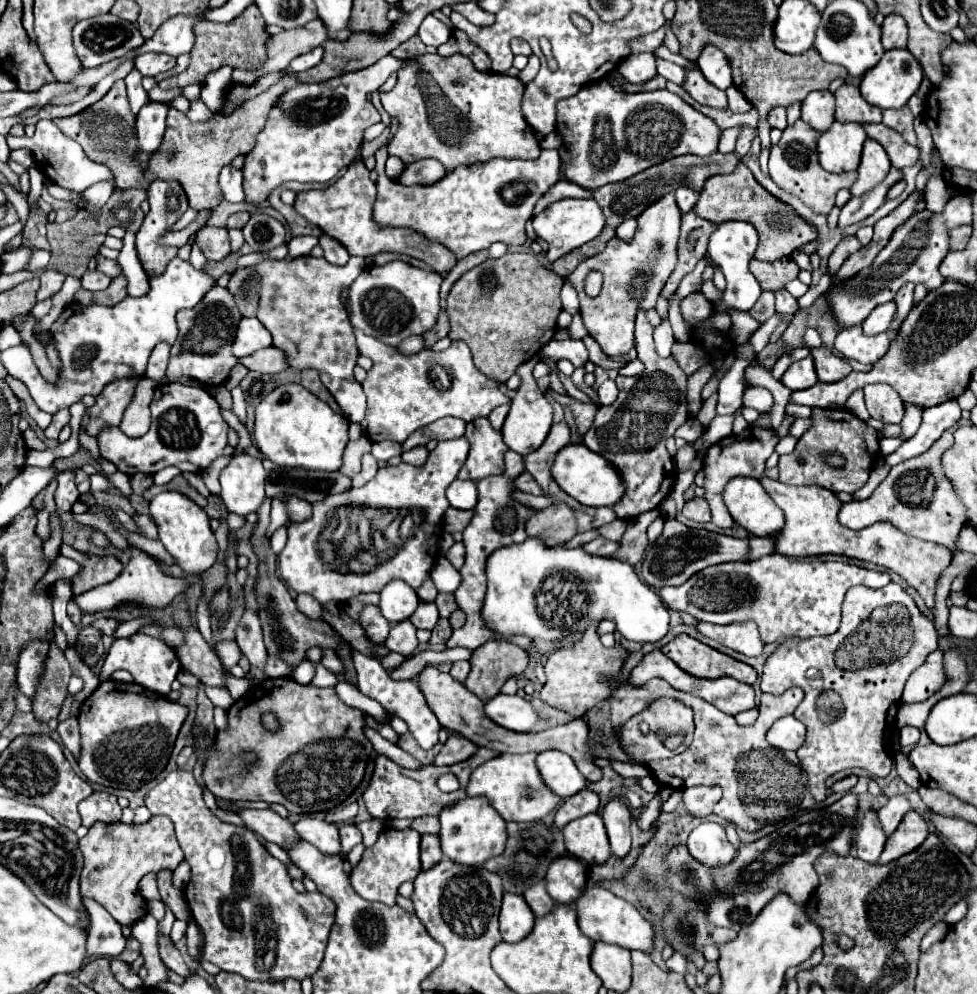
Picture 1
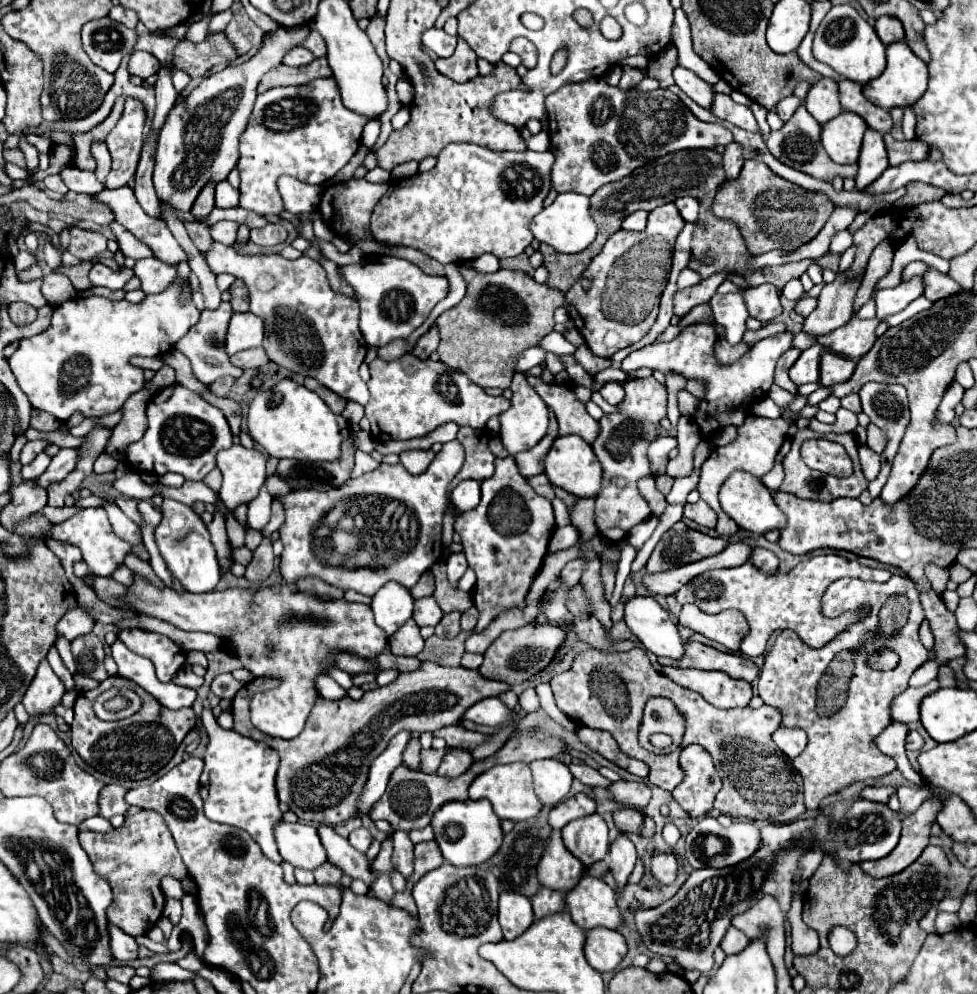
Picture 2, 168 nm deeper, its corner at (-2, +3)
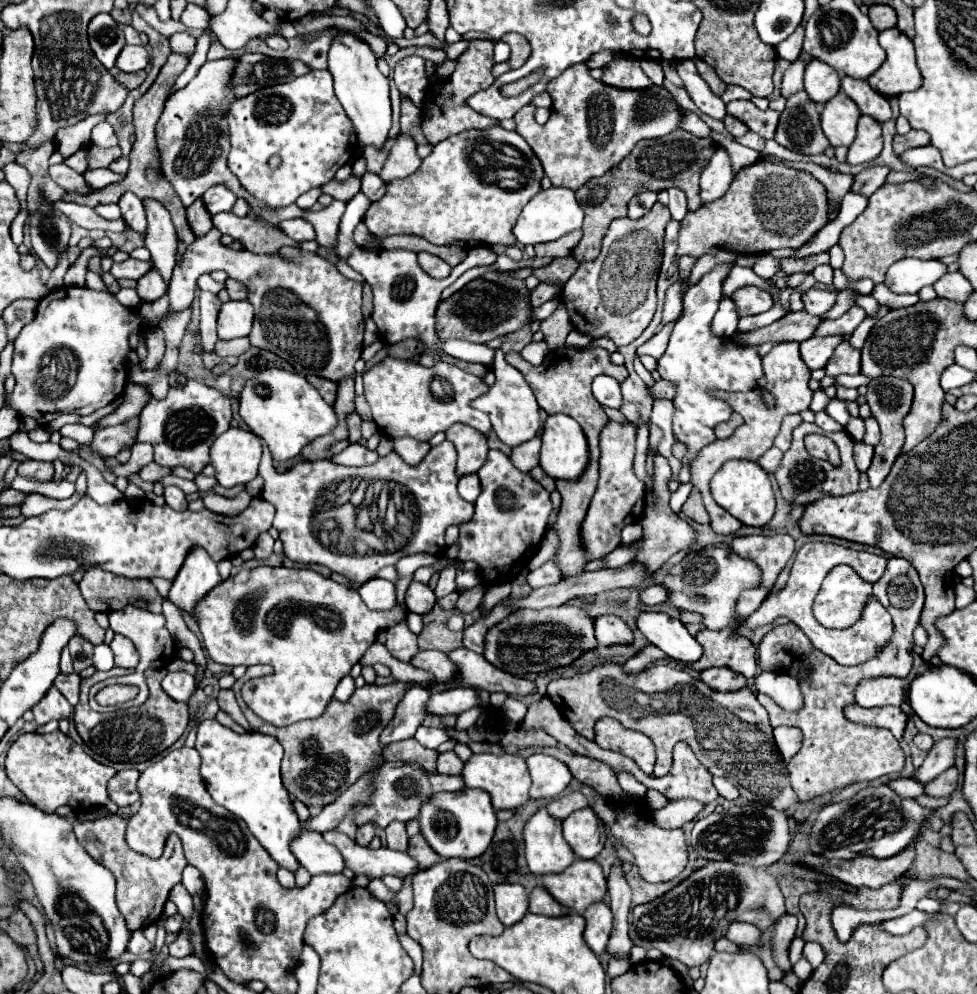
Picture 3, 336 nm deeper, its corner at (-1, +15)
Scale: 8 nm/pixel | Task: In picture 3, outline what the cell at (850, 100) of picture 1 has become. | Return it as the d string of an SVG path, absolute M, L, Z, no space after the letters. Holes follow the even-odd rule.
M842 76L842 90L858 104L862 114L876 118L878 122L886 122L892 118L892 110L888 98L880 92L872 90L866 80L856 80L850 76Z

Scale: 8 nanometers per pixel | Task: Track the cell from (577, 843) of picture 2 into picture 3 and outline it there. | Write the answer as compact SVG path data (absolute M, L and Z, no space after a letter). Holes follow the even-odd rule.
M590 808L572 812L572 816L562 822L562 828L564 840L580 858L594 858L596 854L600 854L608 838L604 824Z

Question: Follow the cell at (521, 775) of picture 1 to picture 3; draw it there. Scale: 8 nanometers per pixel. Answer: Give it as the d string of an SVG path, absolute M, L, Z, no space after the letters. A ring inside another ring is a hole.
M472 754L468 762L464 762L462 770L462 780L468 788L480 788L486 790L492 798L494 810L512 810L522 806L530 796L530 776L528 776L528 766L524 758L514 756L514 754L504 754L504 756L494 756L494 754Z

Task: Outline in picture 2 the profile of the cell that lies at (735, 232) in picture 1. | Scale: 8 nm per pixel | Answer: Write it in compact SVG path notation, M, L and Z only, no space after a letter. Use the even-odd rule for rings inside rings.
M737 290L737 292L729 292L729 294L715 294L709 304L713 308L713 316L717 320L717 324L721 324L725 328L725 340L735 346L743 340L745 334L745 320L749 316L745 300L743 300L745 290Z

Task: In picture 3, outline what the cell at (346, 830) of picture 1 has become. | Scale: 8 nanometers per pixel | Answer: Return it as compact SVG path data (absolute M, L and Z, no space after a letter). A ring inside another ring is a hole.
M364 824L364 826L358 828L358 832L356 832L356 842L358 842L360 846L368 846L368 844L372 842L372 838L374 838L374 826L372 826L372 824Z

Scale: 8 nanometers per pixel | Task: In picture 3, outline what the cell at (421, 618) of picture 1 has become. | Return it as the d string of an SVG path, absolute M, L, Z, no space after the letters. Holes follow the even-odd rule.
M412 582L408 586L408 590L406 590L406 606L408 606L408 612L426 614L426 612L430 612L430 608L434 604L436 604L434 592L426 584Z

